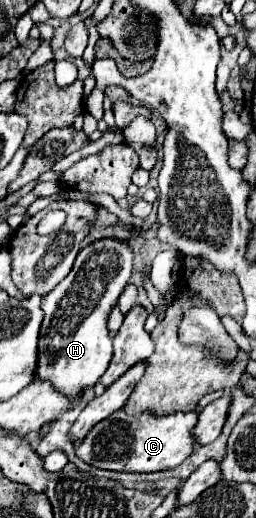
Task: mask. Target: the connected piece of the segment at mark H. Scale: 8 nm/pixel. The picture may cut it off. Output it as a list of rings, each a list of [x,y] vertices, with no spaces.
[[[116,239],[96,241],[94,245],[88,245],[78,253],[70,275],[64,281],[60,281],[50,291],[50,295],[42,297],[40,307],[44,311],[44,319],[42,319],[40,339],[38,339],[38,367],[34,371],[34,377],[48,381],[56,391],[66,395],[68,399],[78,397],[86,389],[94,387],[98,379],[104,375],[112,359],[112,337],[106,329],[106,317],[132,275],[132,261],[134,261],[132,249],[126,243]]]

